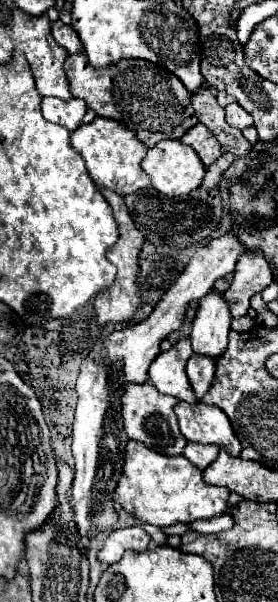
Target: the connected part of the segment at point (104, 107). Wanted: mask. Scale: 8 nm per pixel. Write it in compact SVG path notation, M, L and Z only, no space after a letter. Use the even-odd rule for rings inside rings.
M75 53L65 59L65 71L73 97L83 99L97 115L133 129L145 147L155 147L163 139L181 139L199 121L185 85L173 73L157 65L151 67L143 59L121 59L115 65L97 69L89 65L83 53Z

